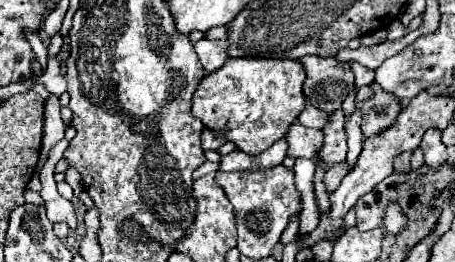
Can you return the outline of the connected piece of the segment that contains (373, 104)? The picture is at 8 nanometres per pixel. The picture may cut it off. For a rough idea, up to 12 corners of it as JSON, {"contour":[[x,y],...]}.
{"contour":[[372,83],[358,105],[366,139],[390,129],[402,101]]}

